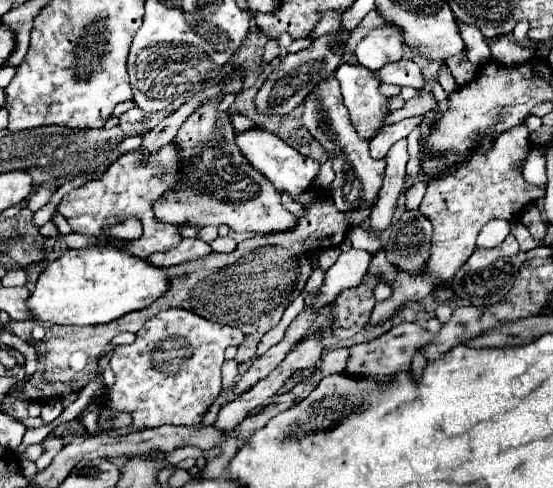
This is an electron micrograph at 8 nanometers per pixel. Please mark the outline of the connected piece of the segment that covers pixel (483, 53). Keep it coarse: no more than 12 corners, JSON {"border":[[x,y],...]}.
{"border":[[460,26],[470,62],[482,66],[492,58],[476,26]]}

